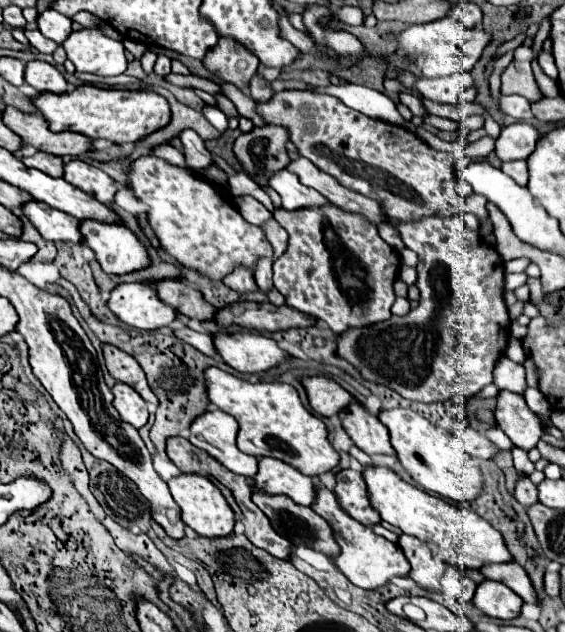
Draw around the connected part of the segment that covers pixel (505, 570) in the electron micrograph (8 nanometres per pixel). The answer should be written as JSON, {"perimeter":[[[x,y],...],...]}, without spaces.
{"perimeter":[[[517,562],[485,566],[483,576],[487,576],[489,580],[495,580],[495,582],[503,582],[511,590],[515,590],[527,604],[539,604],[539,598],[531,584],[531,578],[527,576],[525,570],[521,570],[521,566]]]}

